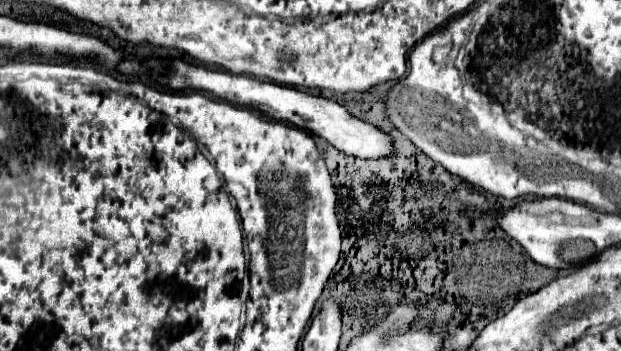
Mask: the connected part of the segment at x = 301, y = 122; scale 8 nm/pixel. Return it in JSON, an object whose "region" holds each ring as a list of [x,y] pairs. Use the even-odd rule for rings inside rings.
{"region":[[[180,59],[168,61],[172,65],[172,77],[160,77],[160,85],[182,91],[182,89],[200,89],[208,91],[214,97],[220,97],[232,105],[244,105],[250,109],[256,109],[276,121],[288,121],[300,129],[306,129],[328,143],[332,143],[338,151],[348,153],[352,157],[360,159],[380,159],[380,157],[390,157],[392,155],[392,141],[386,133],[382,133],[378,127],[352,117],[340,103],[320,97],[320,95],[310,95],[306,91],[278,85],[272,81],[258,81],[248,75],[234,75],[230,71],[214,71],[206,69],[200,65],[190,65]]]}

